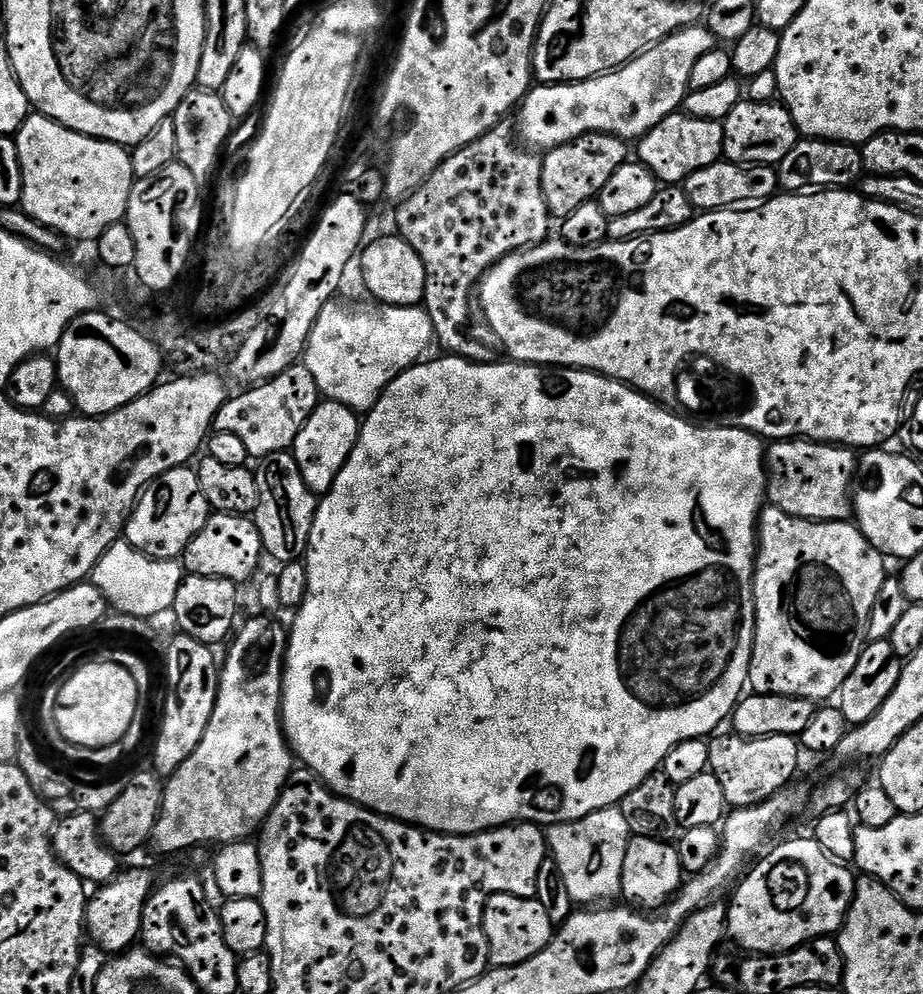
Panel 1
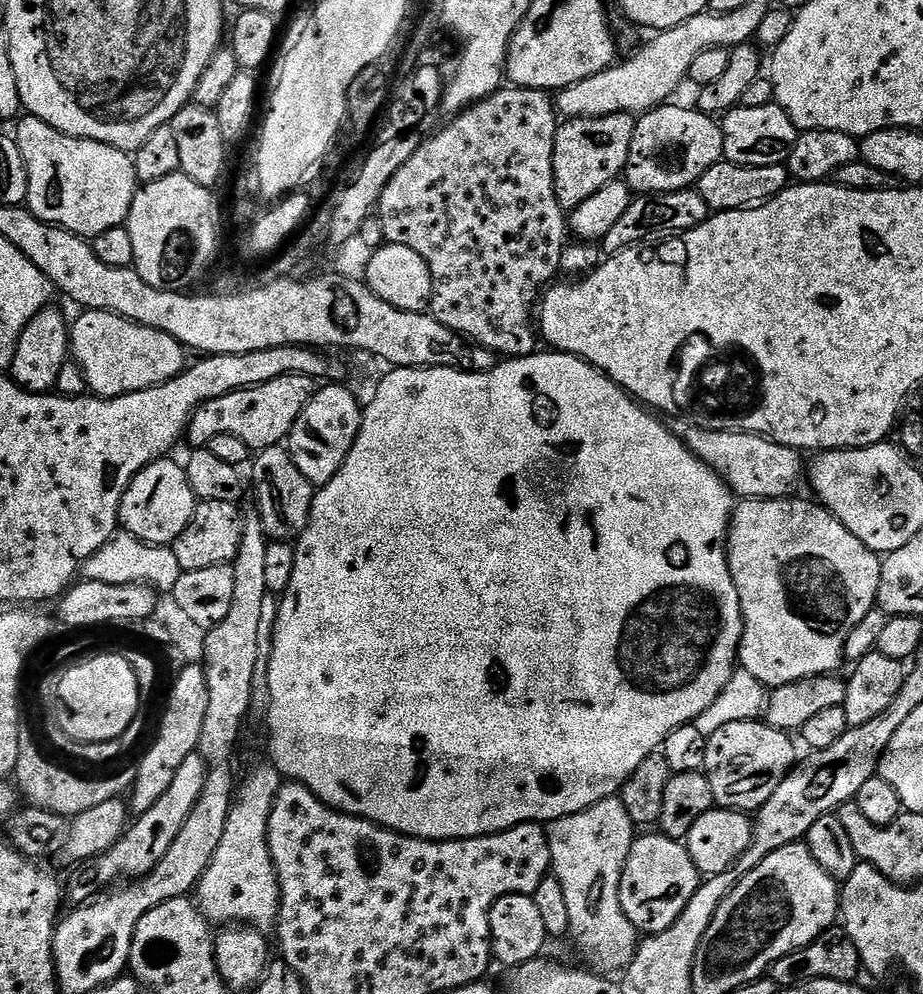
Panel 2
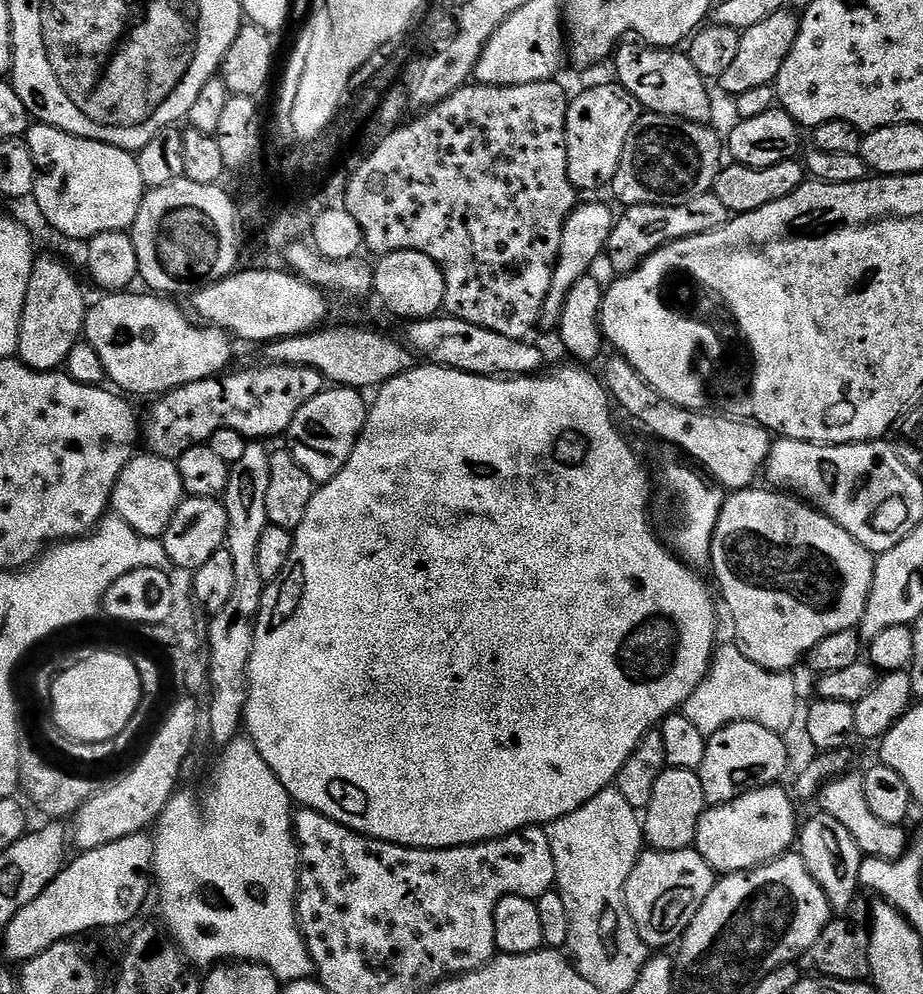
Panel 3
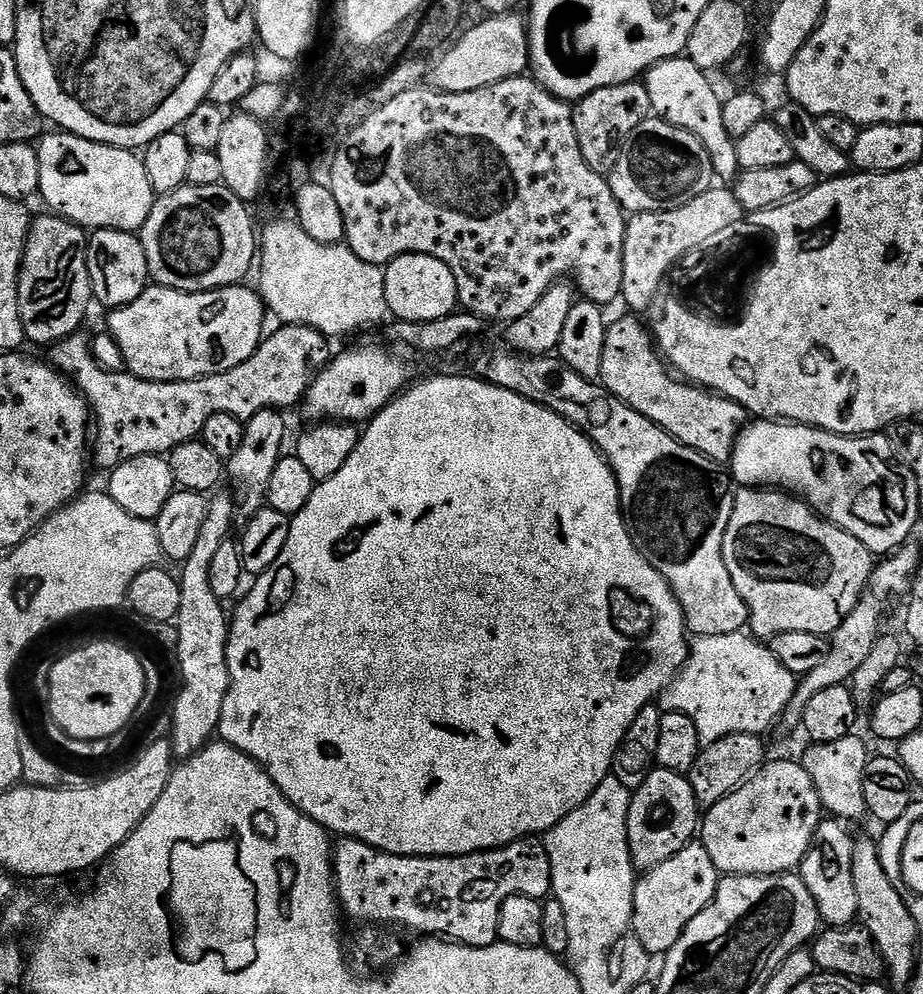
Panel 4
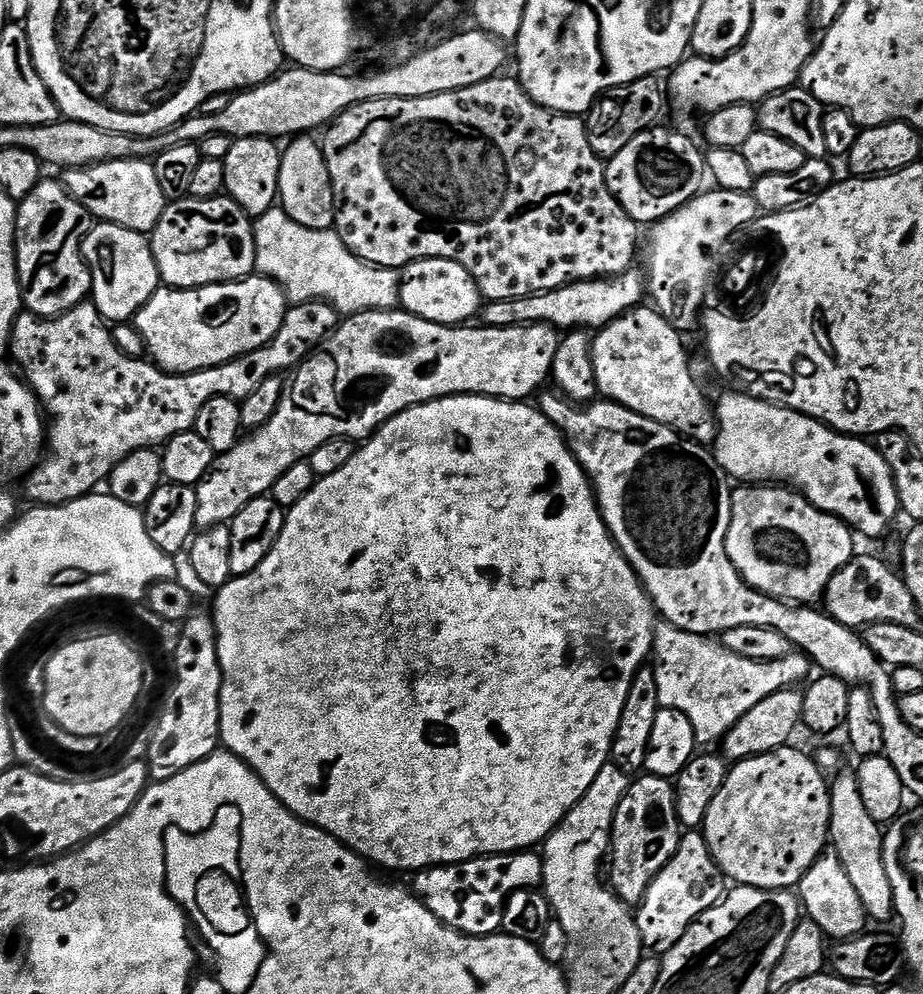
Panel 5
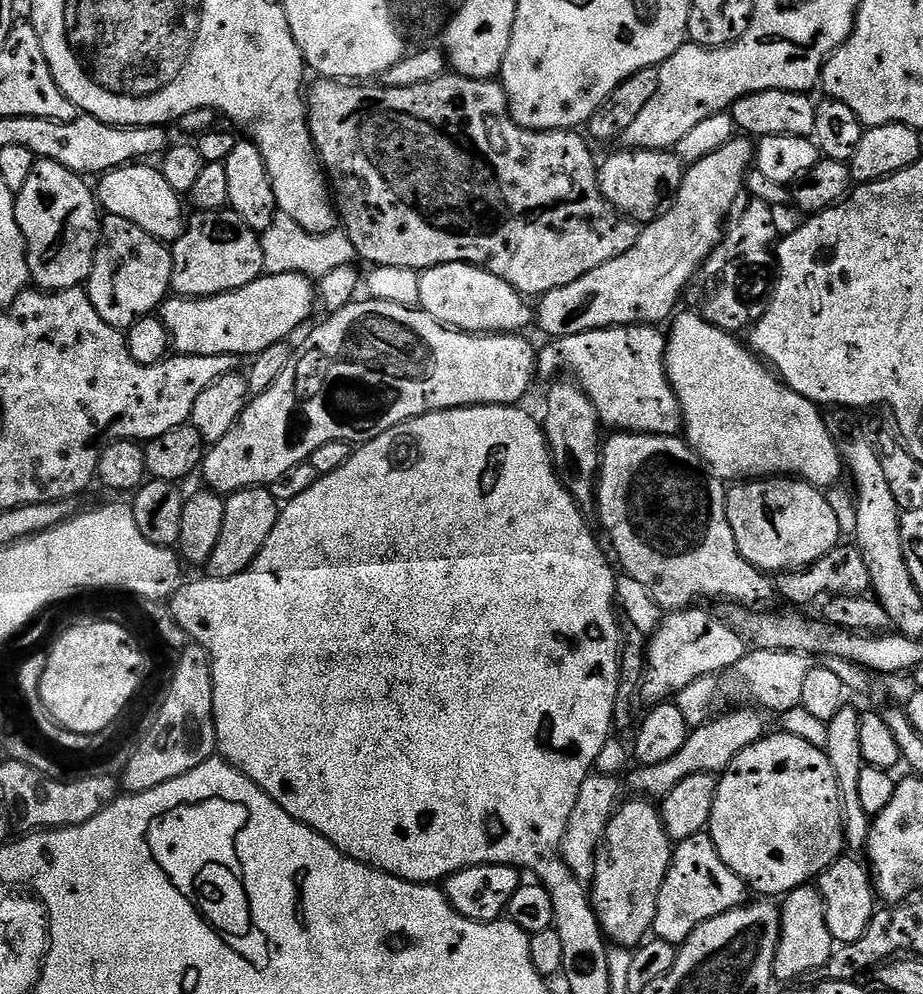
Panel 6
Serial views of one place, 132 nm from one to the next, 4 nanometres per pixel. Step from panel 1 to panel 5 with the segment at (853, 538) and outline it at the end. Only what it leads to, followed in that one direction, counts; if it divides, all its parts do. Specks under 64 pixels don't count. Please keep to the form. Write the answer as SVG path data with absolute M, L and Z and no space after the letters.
M740 486L732 494L732 521L726 538L730 562L754 590L797 606L812 606L825 595L828 583L854 555L854 532L844 521L818 510L788 486Z

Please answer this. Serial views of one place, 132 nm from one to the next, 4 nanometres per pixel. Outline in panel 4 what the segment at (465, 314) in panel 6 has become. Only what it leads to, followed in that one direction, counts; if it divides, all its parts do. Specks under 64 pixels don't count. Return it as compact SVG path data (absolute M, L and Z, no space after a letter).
M406 254L391 260L383 271L388 311L397 321L434 322L434 318L446 318L457 311L460 287L446 262L426 254Z

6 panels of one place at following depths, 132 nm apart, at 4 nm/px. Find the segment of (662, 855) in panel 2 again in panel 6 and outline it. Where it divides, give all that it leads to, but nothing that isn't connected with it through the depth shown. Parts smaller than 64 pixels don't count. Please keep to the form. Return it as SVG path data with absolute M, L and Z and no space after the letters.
M707 831L679 841L672 853L668 876L662 882L662 890L658 894L658 914L654 914L652 932L659 939L679 946L702 922L741 907L746 900L744 892L744 879L734 874L726 862L722 862Z

